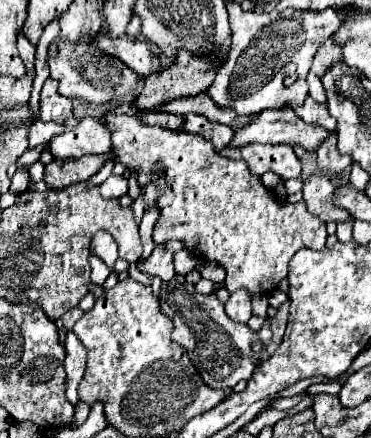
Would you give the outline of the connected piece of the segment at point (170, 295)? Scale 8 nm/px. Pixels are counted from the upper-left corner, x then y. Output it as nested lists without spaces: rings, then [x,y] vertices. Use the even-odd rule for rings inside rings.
[[[173,276],[173,282],[161,284],[159,308],[173,322],[171,338],[187,348],[187,354],[201,374],[207,386],[215,386],[215,390],[231,392],[239,380],[249,380],[257,360],[251,356],[251,342],[263,340],[265,346],[271,340],[271,324],[269,318],[259,332],[253,332],[249,326],[241,322],[233,322],[225,314],[225,306],[217,296],[205,296],[195,290],[193,284],[179,280],[181,276]]]

